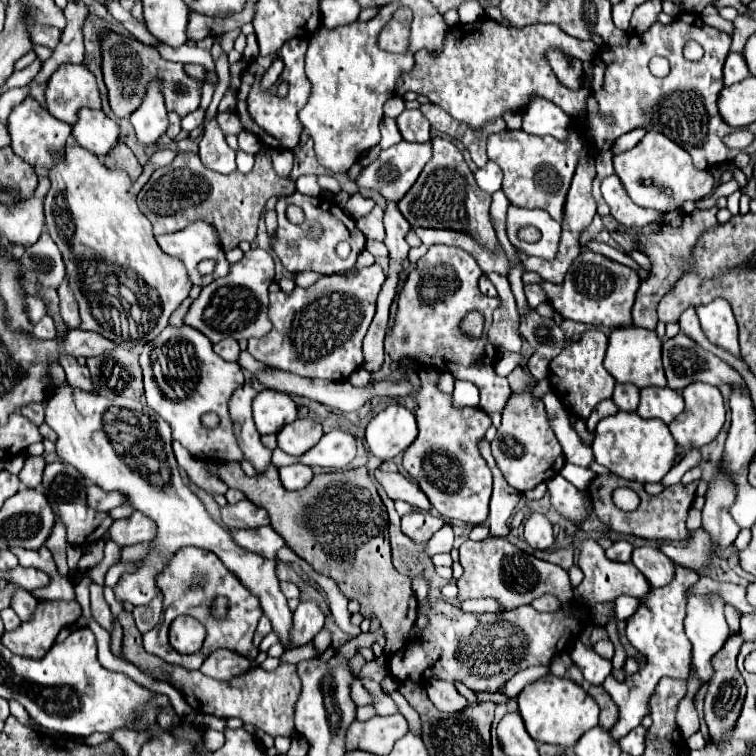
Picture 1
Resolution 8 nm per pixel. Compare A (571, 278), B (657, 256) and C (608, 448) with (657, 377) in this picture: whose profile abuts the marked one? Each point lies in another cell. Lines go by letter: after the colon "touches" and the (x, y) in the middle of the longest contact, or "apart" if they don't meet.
A: touches (621, 326)
B: touches (643, 328)
C: apart

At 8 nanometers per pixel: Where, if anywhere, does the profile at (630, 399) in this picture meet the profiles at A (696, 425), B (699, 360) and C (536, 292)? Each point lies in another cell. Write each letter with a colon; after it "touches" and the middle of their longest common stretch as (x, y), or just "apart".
A: apart
B: apart
C: apart

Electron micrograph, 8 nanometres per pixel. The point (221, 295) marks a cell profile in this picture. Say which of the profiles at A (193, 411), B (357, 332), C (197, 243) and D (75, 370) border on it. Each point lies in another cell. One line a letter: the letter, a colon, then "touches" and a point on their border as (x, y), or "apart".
A: touches (200, 332)
B: touches (270, 320)
C: touches (218, 277)
D: apart

